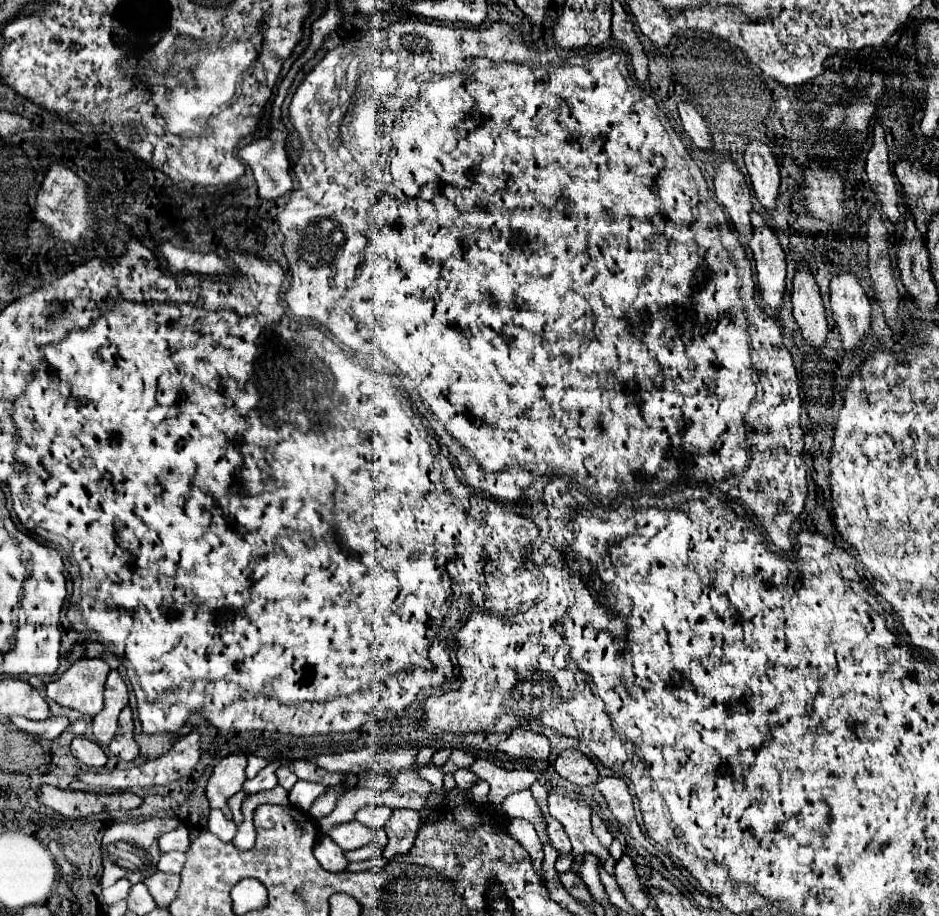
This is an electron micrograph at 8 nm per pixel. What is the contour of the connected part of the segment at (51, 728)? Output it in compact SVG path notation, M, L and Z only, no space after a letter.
M10 716L10 722L22 732L28 732L32 736L40 736L40 738L46 738L46 740L58 738L68 726L68 718L66 716L50 716L50 718L42 720L42 722L28 720L24 716Z

